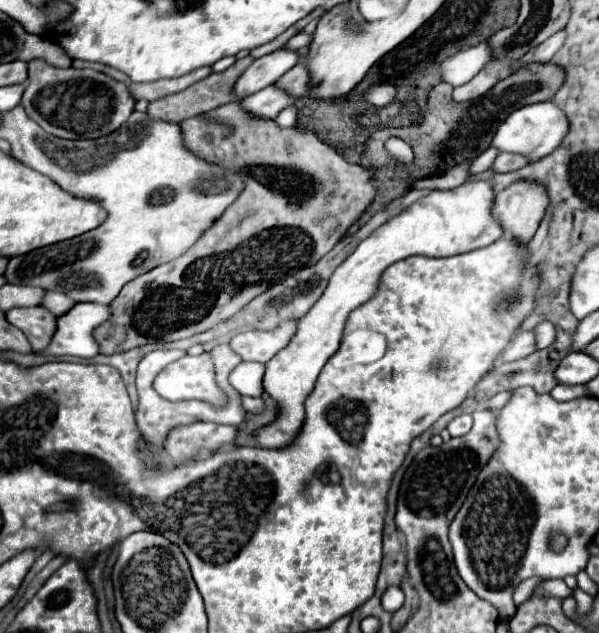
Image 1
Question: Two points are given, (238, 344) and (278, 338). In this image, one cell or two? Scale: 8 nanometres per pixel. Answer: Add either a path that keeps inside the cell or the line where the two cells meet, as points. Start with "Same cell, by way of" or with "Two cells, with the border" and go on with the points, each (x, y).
Same cell, by way of (258, 343)

